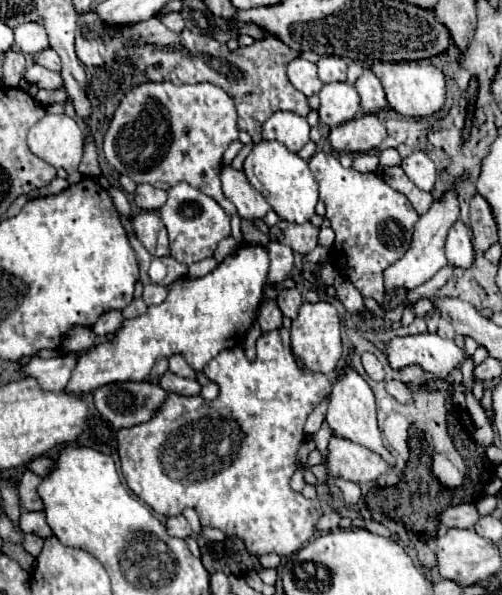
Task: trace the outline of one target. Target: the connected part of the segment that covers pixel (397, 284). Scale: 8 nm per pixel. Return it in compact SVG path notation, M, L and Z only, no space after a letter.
M445 194L439 196L433 206L429 208L429 212L425 212L419 222L415 224L415 232L413 232L413 242L407 250L407 254L395 262L393 266L389 266L383 272L385 278L385 304L389 304L393 298L397 298L397 290L413 290L421 284L425 284L427 280L431 280L445 264L445 236L449 232L449 228L453 226L453 222L459 220L459 202L455 194Z

